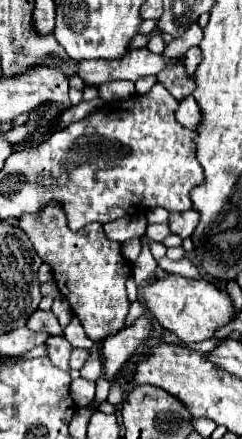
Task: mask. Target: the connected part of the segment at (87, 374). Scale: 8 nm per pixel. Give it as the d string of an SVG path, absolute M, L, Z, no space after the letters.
M91 348L91 362L81 368L81 376L85 380L97 380L101 376L101 362L97 356L97 348Z

